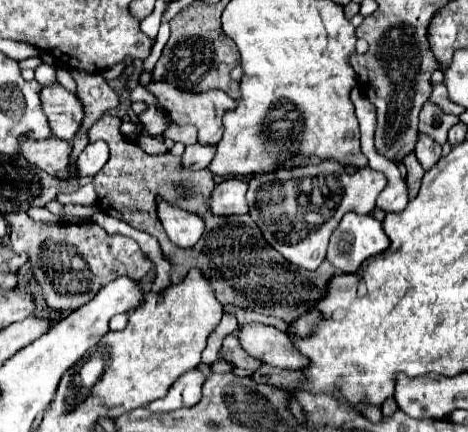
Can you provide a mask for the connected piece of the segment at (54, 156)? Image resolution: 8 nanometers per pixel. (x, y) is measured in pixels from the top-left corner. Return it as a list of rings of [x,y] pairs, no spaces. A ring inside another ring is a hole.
[[[55,136],[47,140],[29,140],[21,138],[21,156],[25,156],[31,164],[45,170],[51,176],[57,176],[61,180],[73,180],[77,178],[75,164],[71,164],[71,150],[73,146],[65,140],[59,140]]]

